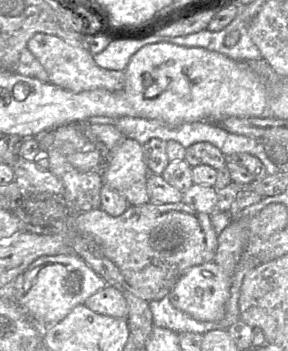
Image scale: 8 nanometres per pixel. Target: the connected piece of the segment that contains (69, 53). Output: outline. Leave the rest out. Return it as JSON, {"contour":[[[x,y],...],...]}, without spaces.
{"contour":[[[37,33],[27,43],[29,51],[44,67],[49,82],[71,92],[83,92],[94,89],[119,91],[125,85],[124,71],[107,70],[99,67],[87,46],[74,46],[53,35]]]}

